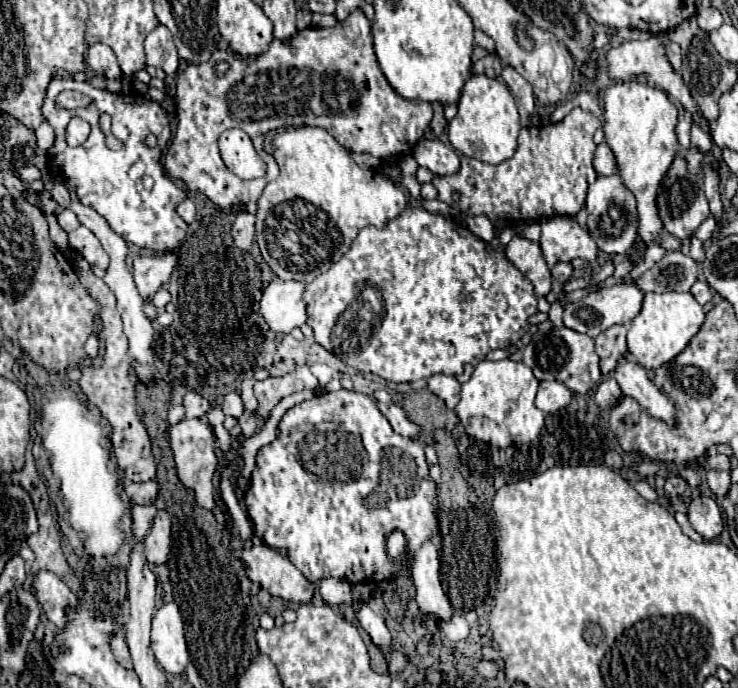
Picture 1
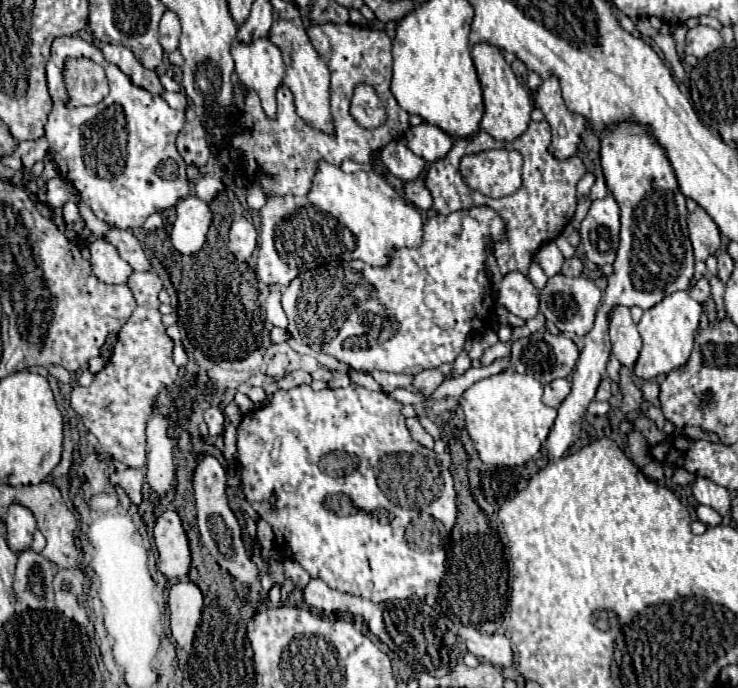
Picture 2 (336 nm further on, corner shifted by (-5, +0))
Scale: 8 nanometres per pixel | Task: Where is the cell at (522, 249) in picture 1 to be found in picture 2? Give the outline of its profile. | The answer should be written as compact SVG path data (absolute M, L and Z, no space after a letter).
M511 271L499 281L495 297L499 305L521 319L531 319L539 311L539 291L531 279L519 271Z

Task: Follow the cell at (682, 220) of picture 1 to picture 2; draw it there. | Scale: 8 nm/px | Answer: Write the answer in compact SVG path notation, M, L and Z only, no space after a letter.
M687 199L687 225L689 225L689 239L693 243L693 253L697 261L705 261L713 255L721 245L721 233L715 221L707 215L703 207L699 207L693 199Z

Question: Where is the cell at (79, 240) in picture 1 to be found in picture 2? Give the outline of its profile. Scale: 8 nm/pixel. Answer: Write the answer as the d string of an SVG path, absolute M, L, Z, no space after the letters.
M97 237L95 241L91 241L89 251L91 251L91 267L99 281L117 285L125 283L127 277L133 273L129 263L121 259L119 251L105 237Z

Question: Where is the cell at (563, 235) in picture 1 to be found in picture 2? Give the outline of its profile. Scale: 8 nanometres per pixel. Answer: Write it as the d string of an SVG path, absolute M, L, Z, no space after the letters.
M547 241L541 245L541 249L535 255L535 261L541 265L541 269L545 271L547 277L553 277L561 271L563 265L563 253L559 251L555 241Z

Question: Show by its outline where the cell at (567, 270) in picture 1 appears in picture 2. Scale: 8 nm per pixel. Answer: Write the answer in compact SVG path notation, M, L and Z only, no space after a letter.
M571 257L571 259L565 259L561 273L563 275L571 275L571 277L579 277L581 269L583 269L583 263L577 257Z

